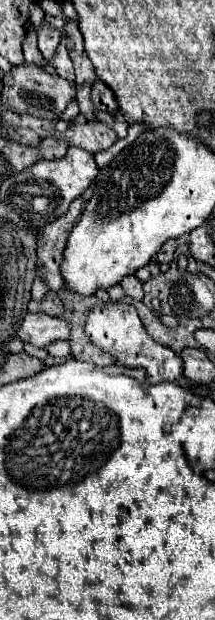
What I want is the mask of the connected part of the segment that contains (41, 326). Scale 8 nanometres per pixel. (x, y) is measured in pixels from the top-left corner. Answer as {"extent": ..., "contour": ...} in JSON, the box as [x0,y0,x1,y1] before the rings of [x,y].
{"extent":[16,313,70,347],"contour":[[[28,313],[24,317],[24,323],[16,329],[16,337],[32,343],[36,347],[46,347],[52,341],[68,339],[70,327],[66,321],[58,317],[50,317],[46,313]]]}

